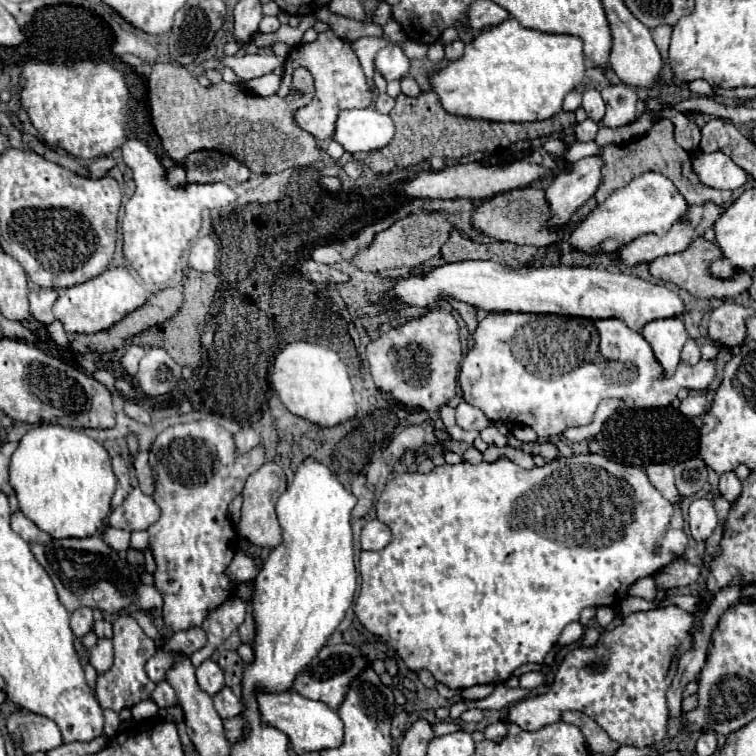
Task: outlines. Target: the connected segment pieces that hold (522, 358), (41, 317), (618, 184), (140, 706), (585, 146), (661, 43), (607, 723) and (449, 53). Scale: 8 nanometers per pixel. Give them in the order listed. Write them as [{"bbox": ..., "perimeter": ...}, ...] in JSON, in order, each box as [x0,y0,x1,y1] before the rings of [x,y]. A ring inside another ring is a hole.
[{"bbox":[459,312,715,438],"perimeter":[[[491,312],[485,316],[477,330],[473,332],[473,348],[467,352],[463,364],[461,364],[461,374],[459,374],[459,384],[463,390],[463,398],[481,408],[485,416],[493,422],[511,422],[511,424],[527,424],[531,426],[539,438],[549,438],[549,436],[559,436],[565,428],[571,426],[587,426],[593,422],[593,414],[599,406],[601,400],[605,398],[623,398],[629,404],[637,404],[639,408],[643,406],[667,406],[671,400],[677,396],[679,388],[691,388],[691,390],[705,390],[711,380],[715,378],[715,366],[713,360],[699,360],[695,366],[679,364],[675,374],[671,378],[663,376],[663,370],[659,362],[655,362],[653,350],[647,344],[647,340],[627,328],[621,320],[609,318],[609,338],[621,340],[621,350],[631,350],[629,364],[619,364],[611,362],[601,356],[599,352],[599,332],[593,326],[593,320],[587,318],[571,318],[571,316],[555,316],[555,314],[521,314],[521,312]],[[611,326],[621,326],[621,332],[617,334],[617,328]]]},{"bbox":[29,290,57,324],"perimeter":[[[39,290],[39,292],[31,292],[31,294],[29,294],[31,314],[33,314],[39,322],[43,322],[43,324],[55,322],[55,316],[53,316],[53,312],[51,312],[55,300],[57,300],[57,292],[55,292],[55,290]]]},{"bbox":[597,118,733,206],"perimeter":[[[659,118],[643,138],[637,138],[631,144],[623,144],[623,146],[615,146],[615,144],[605,146],[601,156],[607,162],[607,176],[603,180],[603,186],[597,190],[597,204],[601,204],[611,192],[627,186],[633,178],[637,178],[639,174],[649,172],[649,170],[653,170],[653,172],[669,172],[669,178],[677,184],[681,194],[693,204],[705,204],[705,202],[713,202],[717,206],[727,204],[731,200],[733,192],[731,190],[715,190],[715,188],[705,186],[699,180],[699,176],[695,174],[695,170],[693,170],[691,154],[685,152],[683,148],[679,152],[677,146],[669,146],[669,142],[673,142],[673,140],[669,140],[669,136],[673,136],[673,122],[667,120],[667,118]]]},{"bbox":[131,700,157,720],"perimeter":[[[143,700],[143,702],[137,702],[135,706],[131,706],[131,712],[133,712],[135,720],[147,720],[157,714],[157,706],[151,700]]]},{"bbox":[565,140,601,162],"perimeter":[[[593,140],[591,142],[573,142],[565,154],[565,160],[567,162],[575,162],[579,158],[585,158],[585,156],[593,156],[593,154],[599,154],[601,152],[601,146],[597,146]]]},{"bbox":[651,26,673,60],"perimeter":[[[657,26],[657,28],[653,28],[653,30],[651,30],[653,40],[655,40],[655,44],[657,44],[657,48],[659,48],[659,52],[661,52],[663,60],[667,60],[667,48],[669,48],[671,32],[673,32],[673,28],[671,28],[671,26]]]},{"bbox":[507,606,695,748],"perimeter":[[[661,606],[657,610],[647,610],[647,612],[635,612],[619,626],[613,630],[605,630],[599,636],[597,646],[589,648],[573,648],[561,662],[553,688],[549,688],[545,694],[525,698],[517,702],[515,706],[509,708],[507,716],[511,722],[519,724],[523,730],[539,730],[547,724],[553,724],[561,718],[565,710],[579,710],[585,712],[589,718],[593,718],[613,740],[619,744],[635,746],[635,748],[645,748],[649,744],[661,742],[667,736],[667,722],[669,722],[669,708],[667,708],[667,690],[673,680],[675,664],[685,654],[687,650],[693,648],[693,626],[695,626],[695,616],[681,610],[679,606]]]},{"bbox":[445,40,465,62],"perimeter":[[[455,40],[453,44],[445,44],[445,58],[447,58],[449,62],[461,58],[461,56],[463,56],[463,48],[465,48],[465,44],[463,44],[461,40]]]}]

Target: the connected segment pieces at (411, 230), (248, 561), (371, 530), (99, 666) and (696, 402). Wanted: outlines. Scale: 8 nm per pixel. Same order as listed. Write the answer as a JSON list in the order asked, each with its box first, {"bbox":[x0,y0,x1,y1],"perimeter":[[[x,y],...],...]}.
[{"bbox":[355,212,453,272],"perimeter":[[[427,212],[411,214],[409,218],[399,220],[397,224],[393,224],[389,230],[377,234],[371,248],[355,258],[355,264],[363,272],[385,272],[385,268],[413,268],[413,266],[419,266],[419,264],[423,264],[429,258],[439,254],[441,238],[445,242],[451,228],[453,228],[451,222],[443,214],[427,214]]]},{"bbox":[227,548,257,582],"perimeter":[[[243,548],[237,550],[233,562],[229,564],[227,568],[227,574],[231,576],[233,582],[247,582],[251,578],[255,578],[257,574],[257,568],[255,568],[255,558],[251,554],[247,554]]]},{"bbox":[361,520,393,550],"perimeter":[[[371,520],[363,526],[361,532],[361,548],[363,550],[383,550],[393,540],[393,534],[387,524],[381,520]]]},{"bbox":[89,638,113,674],"perimeter":[[[107,638],[97,640],[97,644],[89,650],[89,662],[93,664],[93,668],[97,670],[97,674],[107,672],[113,666],[113,644]]]},{"bbox":[679,394,707,416],"perimeter":[[[693,394],[693,396],[687,396],[685,400],[681,400],[681,406],[679,410],[685,414],[685,416],[699,416],[707,410],[707,396],[705,394]]]}]

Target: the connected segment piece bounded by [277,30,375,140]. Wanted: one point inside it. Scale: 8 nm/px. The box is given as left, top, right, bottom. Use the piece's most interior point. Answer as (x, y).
(340, 82)

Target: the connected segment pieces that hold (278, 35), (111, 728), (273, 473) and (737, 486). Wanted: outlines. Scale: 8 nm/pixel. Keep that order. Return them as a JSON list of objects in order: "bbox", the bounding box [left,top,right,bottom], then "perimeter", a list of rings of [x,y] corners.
[{"bbox":[269,16,315,48],"perimeter":[[[305,16],[305,18],[301,18],[301,24],[299,24],[297,28],[291,28],[291,26],[287,26],[287,24],[279,26],[279,30],[269,36],[269,48],[271,48],[275,42],[285,42],[285,44],[295,44],[295,42],[297,42],[297,44],[299,44],[303,32],[313,24],[313,20],[315,20],[313,16]]]},{"bbox":[103,709,121,737],"perimeter":[[[111,709],[104,710],[103,734],[107,737],[113,737],[120,729],[121,720],[119,715]]]},{"bbox":[237,462,285,548],"perimeter":[[[265,462],[259,470],[255,470],[243,488],[243,508],[241,508],[241,522],[237,524],[237,530],[243,538],[247,538],[251,544],[261,548],[273,548],[281,542],[281,526],[275,516],[275,502],[279,494],[285,490],[285,472],[275,462]]]},{"bbox":[719,472,741,502],"perimeter":[[[735,472],[719,474],[719,492],[721,492],[729,502],[735,502],[735,498],[741,494],[741,480],[735,476]]]}]

